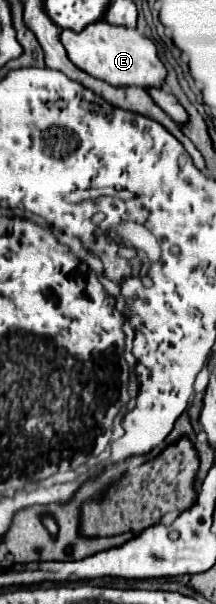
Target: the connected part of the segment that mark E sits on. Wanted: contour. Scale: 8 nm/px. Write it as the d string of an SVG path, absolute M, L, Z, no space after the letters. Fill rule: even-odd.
M104 20L88 24L82 32L74 32L68 28L60 30L60 42L64 44L64 50L78 66L80 70L88 72L94 78L100 78L104 82L112 82L114 86L162 86L166 68L158 58L156 46L138 32L138 28L126 28L126 26L112 26Z

